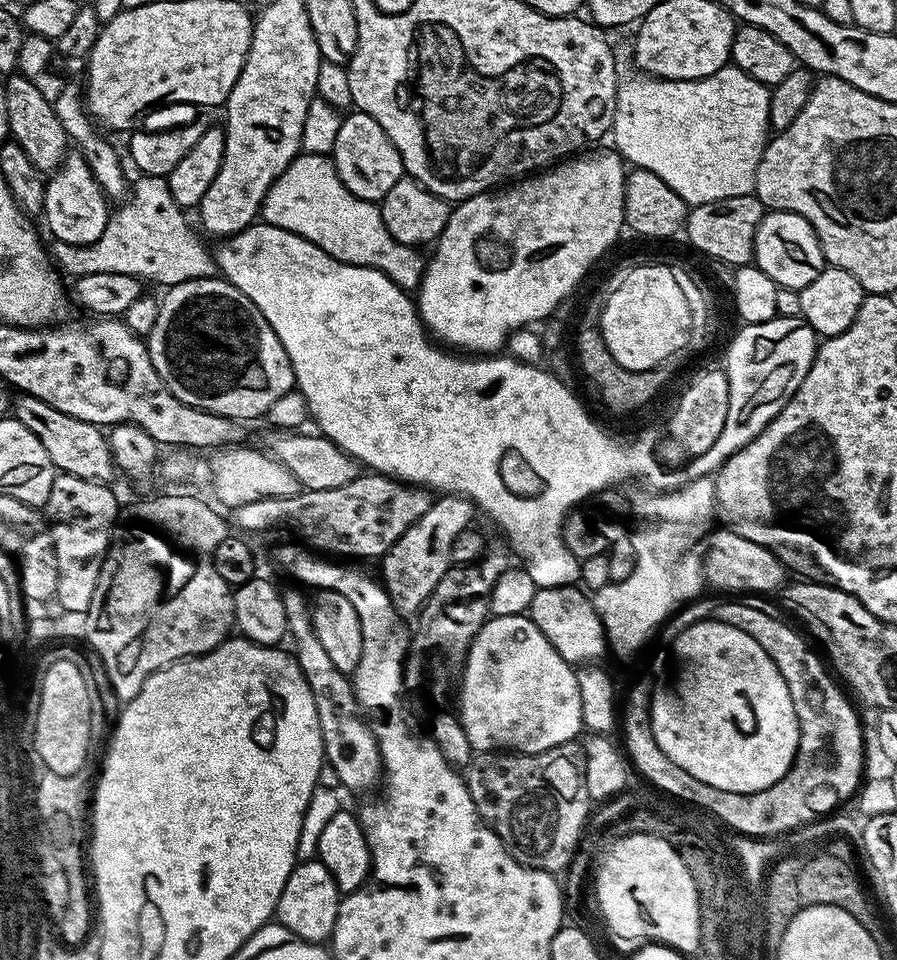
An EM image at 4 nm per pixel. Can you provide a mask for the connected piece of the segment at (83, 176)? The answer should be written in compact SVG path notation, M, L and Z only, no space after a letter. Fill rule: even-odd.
M72 150L65 155L64 160L55 172L47 177L44 186L44 210L42 220L48 223L48 228L55 239L62 242L91 245L98 242L110 215L109 197L100 188L90 166L83 160L79 151Z

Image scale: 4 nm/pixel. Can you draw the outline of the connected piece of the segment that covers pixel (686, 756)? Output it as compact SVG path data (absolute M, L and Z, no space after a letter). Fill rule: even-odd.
M715 618L700 620L694 626L682 630L682 634L678 634L678 638L671 648L670 672L672 668L672 677L661 688L659 685L652 694L654 738L658 742L658 746L662 746L662 754L666 754L666 758L670 758L670 762L682 766L682 770L686 770L686 774L694 774L694 778L698 778L698 782L706 782L706 786L714 786L720 792L750 794L774 786L774 782L782 779L786 770L790 770L790 766L794 762L800 731L798 730L798 714L794 714L794 702L790 698L786 678L782 678L782 674L778 670L778 666L774 666L770 654L766 654L766 650L762 650L762 646L758 646L758 642L754 642L754 638L750 638L750 634Z

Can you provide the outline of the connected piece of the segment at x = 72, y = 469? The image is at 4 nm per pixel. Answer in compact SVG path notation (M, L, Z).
M23 394L11 401L10 412L15 420L22 422L22 426L30 430L30 434L34 434L34 438L38 438L38 442L42 442L42 446L46 446L46 454L50 454L50 462L56 467L57 473L65 472L78 478L101 482L111 481L111 476L117 475L109 437L97 425L70 418L70 414L62 414L62 410L46 406L42 398Z

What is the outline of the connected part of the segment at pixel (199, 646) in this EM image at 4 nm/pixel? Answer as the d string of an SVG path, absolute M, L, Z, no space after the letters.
M168 494L144 500L129 510L127 507L126 512L136 517L128 533L124 537L121 535L109 548L86 613L88 644L100 655L120 702L135 698L146 678L160 668L219 647L222 641L229 639L231 632L228 631L234 628L233 589L214 566L214 550L225 543L227 532L230 532L229 521L225 517L223 520L202 499L188 494Z

